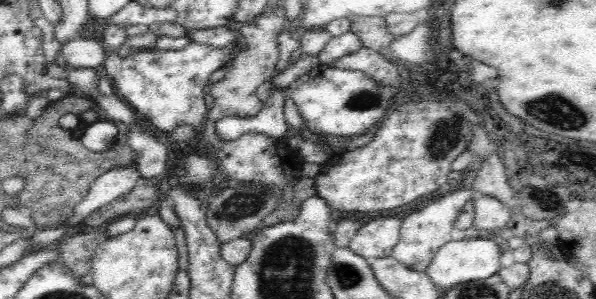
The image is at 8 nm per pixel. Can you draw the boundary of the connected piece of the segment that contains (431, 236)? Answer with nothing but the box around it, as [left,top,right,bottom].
[392,179,478,272]

